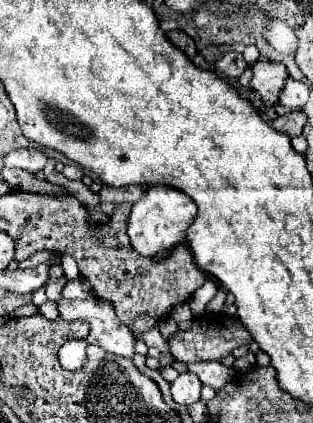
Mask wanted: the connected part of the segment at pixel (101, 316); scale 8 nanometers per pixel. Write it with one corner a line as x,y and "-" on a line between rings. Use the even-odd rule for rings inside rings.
90,296
88,300
60,300
60,318
64,320
86,320
90,324
90,342
104,348
110,354
124,358
134,356
132,330
122,324
106,300

